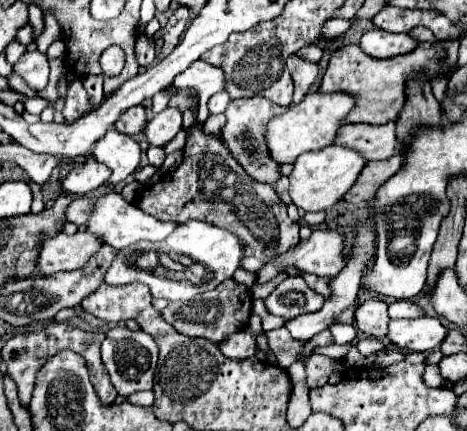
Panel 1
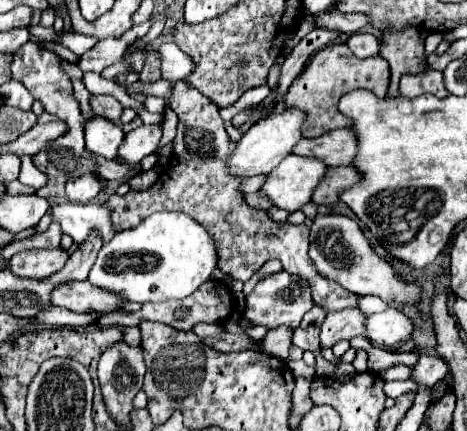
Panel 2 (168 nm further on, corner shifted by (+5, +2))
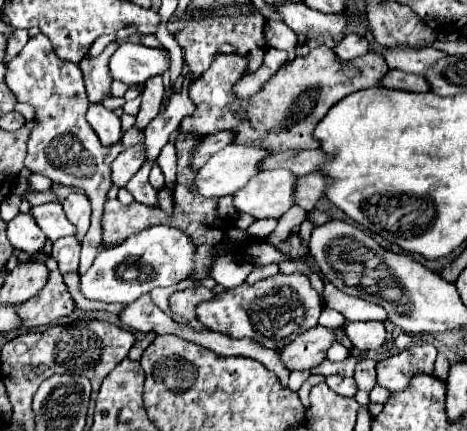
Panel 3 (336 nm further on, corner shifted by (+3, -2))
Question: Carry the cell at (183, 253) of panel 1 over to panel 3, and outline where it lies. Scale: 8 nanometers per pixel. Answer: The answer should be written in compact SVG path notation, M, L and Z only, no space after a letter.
M152 226L142 230L136 236L130 236L126 242L98 252L94 264L86 274L80 276L80 292L88 300L100 302L122 302L132 304L142 294L148 294L158 286L174 286L188 278L194 266L194 246L192 240L170 226Z

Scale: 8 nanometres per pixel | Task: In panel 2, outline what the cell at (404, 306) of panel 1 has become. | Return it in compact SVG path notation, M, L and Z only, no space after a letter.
M362 296L358 300L358 308L364 314L374 314L374 312L384 312L388 308L388 304L382 298L376 298L376 296Z

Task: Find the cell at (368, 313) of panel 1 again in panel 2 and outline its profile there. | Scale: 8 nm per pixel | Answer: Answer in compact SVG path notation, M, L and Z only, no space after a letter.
M348 308L340 312L332 312L326 316L320 332L322 346L334 346L338 340L350 340L354 336L364 336L364 316L362 310Z

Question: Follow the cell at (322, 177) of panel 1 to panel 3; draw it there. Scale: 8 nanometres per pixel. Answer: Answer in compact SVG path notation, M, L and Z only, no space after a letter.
M266 170L236 190L232 204L238 212L254 218L280 218L294 206L294 186L296 176L288 170Z

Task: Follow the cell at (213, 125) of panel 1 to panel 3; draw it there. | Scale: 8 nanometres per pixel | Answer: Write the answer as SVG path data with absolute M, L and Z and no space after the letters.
M218 132L218 134L202 138L200 144L194 148L194 156L190 160L190 166L194 166L198 170L206 162L206 158L210 158L212 154L216 154L222 148L226 148L232 142L234 142L234 134L232 132Z

